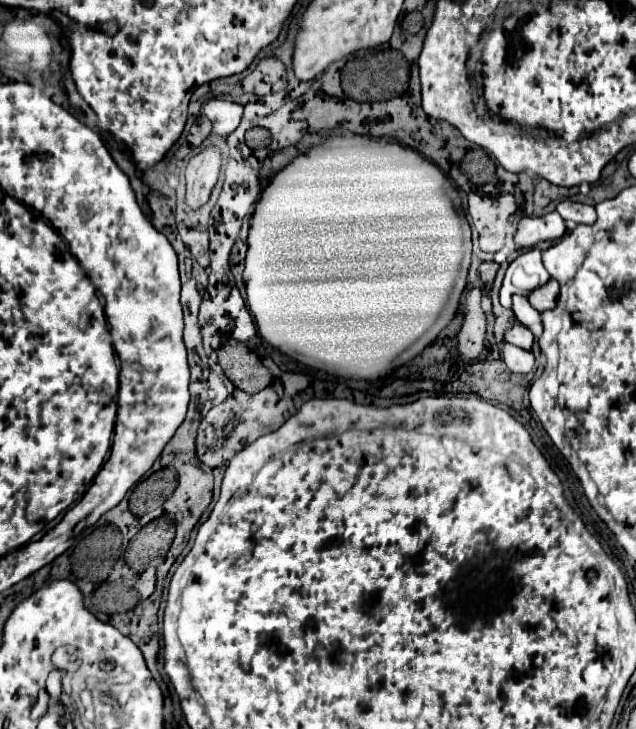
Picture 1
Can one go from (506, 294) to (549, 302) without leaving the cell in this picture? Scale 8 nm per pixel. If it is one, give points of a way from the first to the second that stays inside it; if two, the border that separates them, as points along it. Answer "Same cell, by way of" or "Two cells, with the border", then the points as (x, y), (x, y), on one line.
Two cells, with the border (528, 298), (531, 291), (543, 287), (552, 278)

